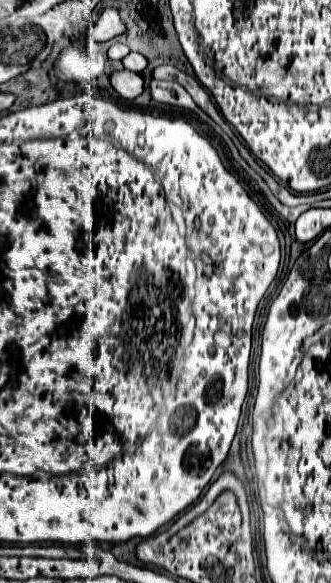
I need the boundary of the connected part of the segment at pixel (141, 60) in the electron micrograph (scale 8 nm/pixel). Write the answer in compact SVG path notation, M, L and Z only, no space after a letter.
M130 52L128 56L122 58L122 64L126 70L132 70L132 72L142 72L146 68L146 58L142 54L134 54Z

